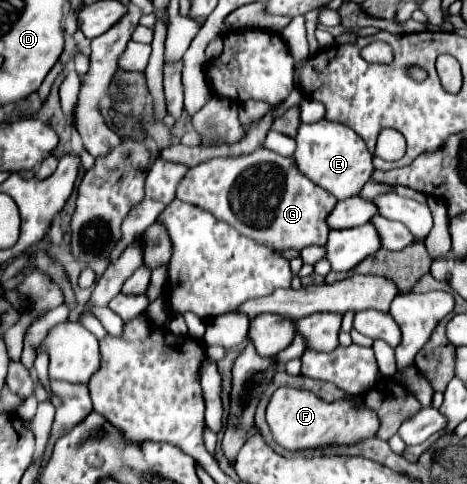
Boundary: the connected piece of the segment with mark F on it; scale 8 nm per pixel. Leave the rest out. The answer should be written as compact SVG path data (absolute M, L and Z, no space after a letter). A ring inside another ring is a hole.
M280 387L268 403L266 421L274 435L274 441L288 451L320 449L328 445L356 445L364 439L376 437L380 427L378 415L366 407L360 397L350 397L342 401L324 403L310 391L298 391L292 387ZM350 429L350 431L348 431Z

